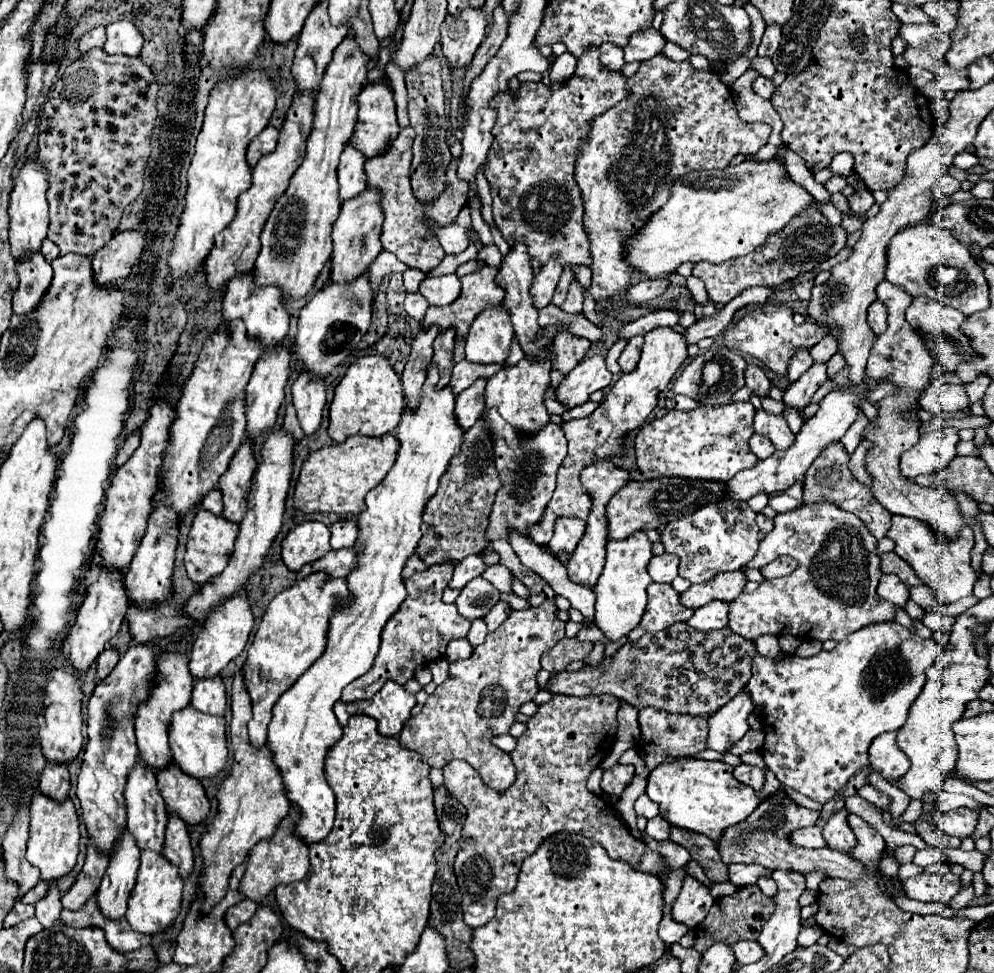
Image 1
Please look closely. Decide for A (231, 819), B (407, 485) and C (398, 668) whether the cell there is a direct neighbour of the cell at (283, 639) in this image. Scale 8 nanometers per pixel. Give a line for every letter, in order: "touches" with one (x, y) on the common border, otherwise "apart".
A: touches (252, 712)
B: touches (315, 660)
C: apart

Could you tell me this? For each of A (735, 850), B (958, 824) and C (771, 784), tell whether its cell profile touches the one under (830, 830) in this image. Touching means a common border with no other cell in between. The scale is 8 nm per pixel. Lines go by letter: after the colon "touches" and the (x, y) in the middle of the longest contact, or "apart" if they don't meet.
A: touches (838, 851)
B: apart
C: apart

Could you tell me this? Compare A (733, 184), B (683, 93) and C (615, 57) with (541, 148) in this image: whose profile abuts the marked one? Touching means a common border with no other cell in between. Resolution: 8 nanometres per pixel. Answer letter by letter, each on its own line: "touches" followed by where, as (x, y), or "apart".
A: apart
B: touches (575, 168)
C: touches (602, 63)

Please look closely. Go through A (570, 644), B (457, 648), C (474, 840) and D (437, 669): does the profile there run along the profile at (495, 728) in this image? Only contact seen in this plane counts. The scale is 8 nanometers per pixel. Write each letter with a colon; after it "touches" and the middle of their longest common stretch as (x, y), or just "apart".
A: touches (548, 651)
B: touches (463, 658)
C: touches (480, 775)
D: touches (447, 675)

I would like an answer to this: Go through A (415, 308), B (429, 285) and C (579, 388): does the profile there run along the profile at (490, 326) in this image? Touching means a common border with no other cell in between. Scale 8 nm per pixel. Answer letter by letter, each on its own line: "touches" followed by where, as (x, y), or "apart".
A: apart
B: apart
C: apart

